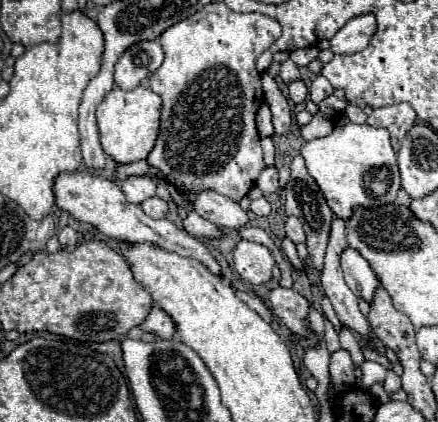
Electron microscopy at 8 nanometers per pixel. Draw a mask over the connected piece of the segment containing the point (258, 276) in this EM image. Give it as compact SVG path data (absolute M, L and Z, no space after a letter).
M241 240L233 252L235 270L245 282L265 284L271 280L271 268L275 266L275 258L271 250L263 244L255 244L249 240Z

